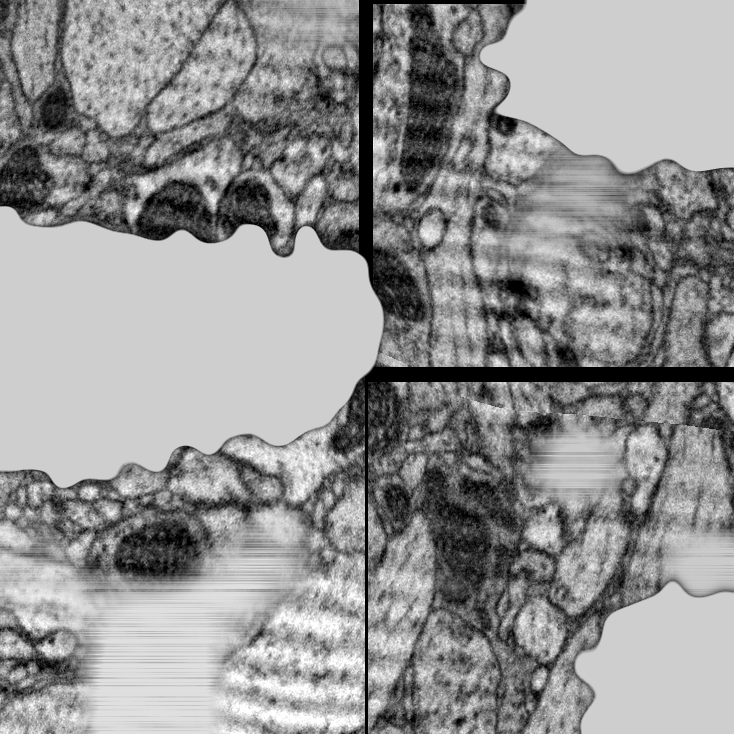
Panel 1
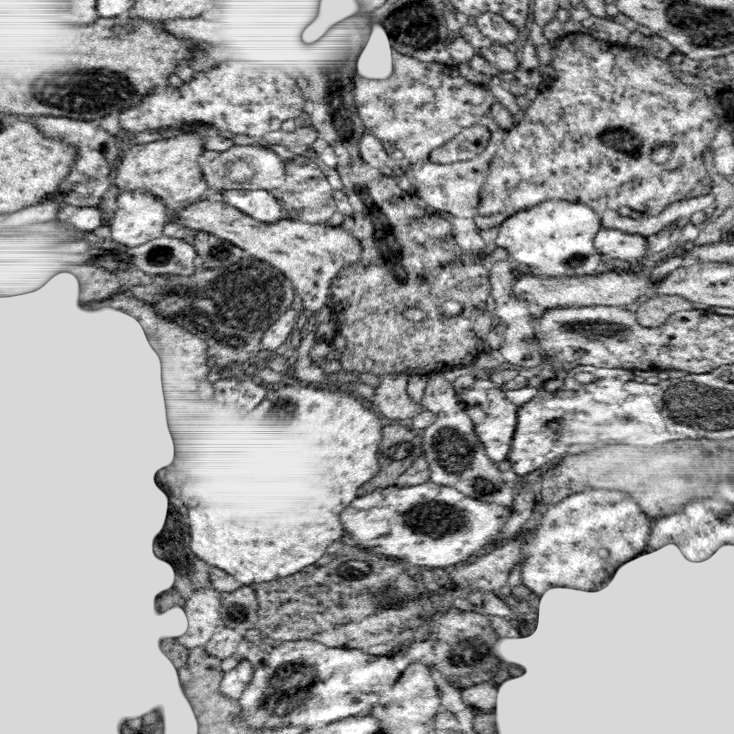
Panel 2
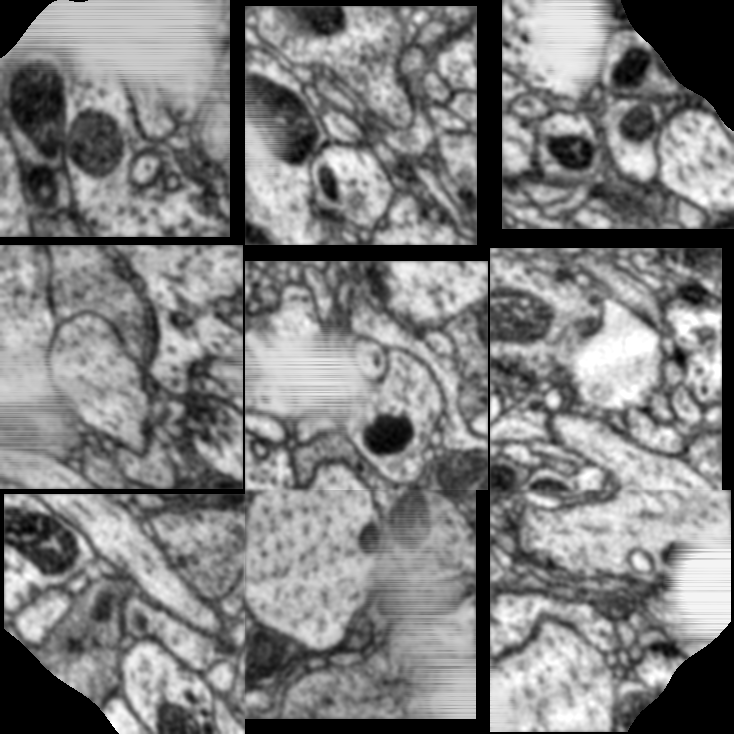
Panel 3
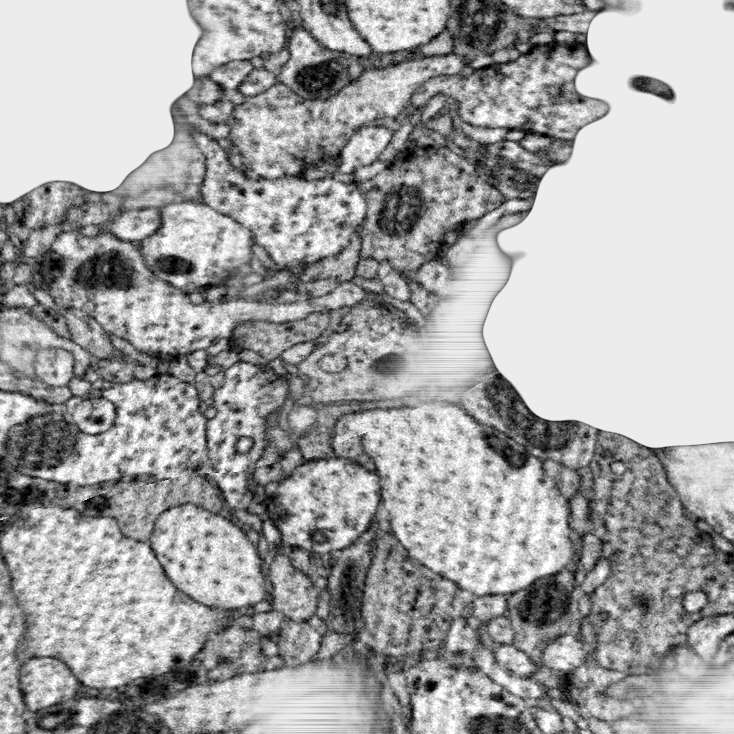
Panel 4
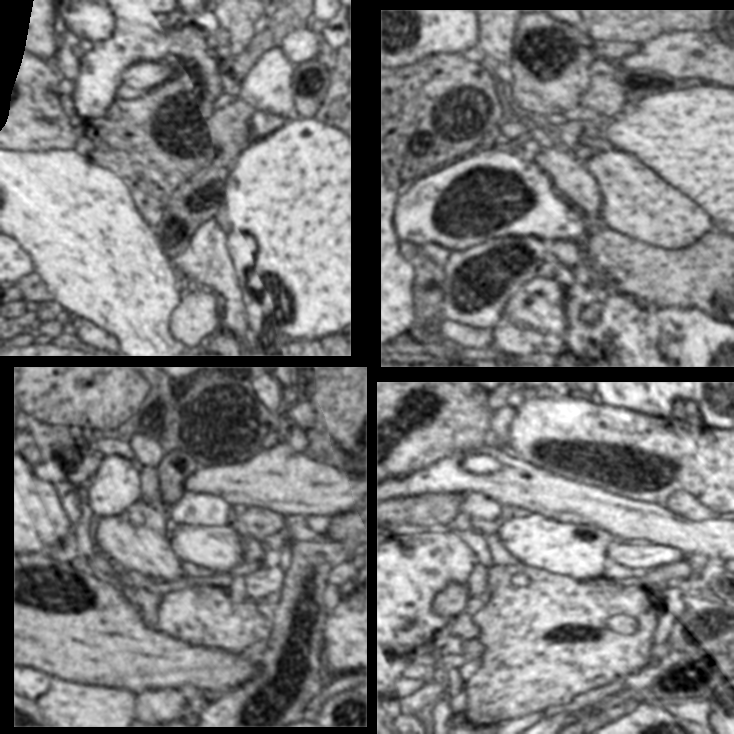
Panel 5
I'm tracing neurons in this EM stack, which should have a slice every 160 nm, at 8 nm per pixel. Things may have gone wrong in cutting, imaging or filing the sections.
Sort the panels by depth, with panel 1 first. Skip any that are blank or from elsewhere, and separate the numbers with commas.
1, 5, 2, 4, 3

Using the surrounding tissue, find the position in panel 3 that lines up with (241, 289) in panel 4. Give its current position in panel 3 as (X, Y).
(337, 232)

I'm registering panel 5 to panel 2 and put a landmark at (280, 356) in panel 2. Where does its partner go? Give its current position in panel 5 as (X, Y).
(273, 379)

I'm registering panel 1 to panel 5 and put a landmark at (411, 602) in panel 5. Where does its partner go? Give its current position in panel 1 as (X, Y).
(586, 273)

